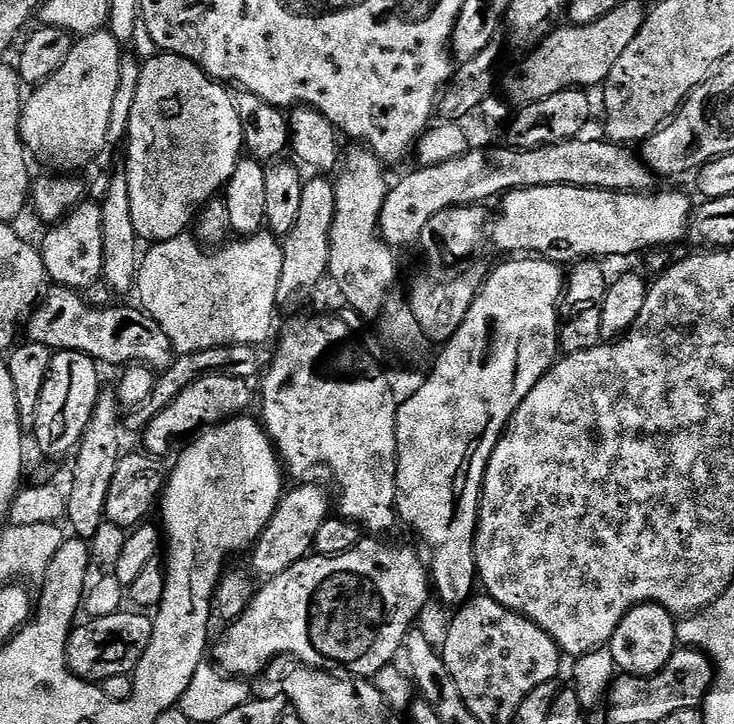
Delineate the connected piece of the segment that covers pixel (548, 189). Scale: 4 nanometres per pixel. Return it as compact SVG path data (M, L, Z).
M534 186L519 188L507 193L499 201L500 213L494 216L490 228L490 240L504 254L535 254L553 262L568 266L573 262L604 256L632 256L647 248L660 248L663 244L676 244L684 235L689 235L693 223L694 204L684 192L611 192L601 188L578 186Z

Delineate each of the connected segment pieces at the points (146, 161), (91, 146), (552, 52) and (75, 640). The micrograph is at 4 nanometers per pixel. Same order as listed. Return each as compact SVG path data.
M181 56L177 60L164 60L164 68L152 68L151 73L154 72L172 74L172 80L156 80L156 84L172 84L172 92L164 88L164 96L160 96L164 104L160 104L160 108L156 108L156 92L152 92L144 116L140 116L140 100L134 98L136 116L130 116L126 137L130 215L137 236L144 242L172 240L175 236L185 235L197 213L228 183L245 151L243 122L239 120L234 99L230 94L228 96L229 89L223 83L213 80L203 68Z
M108 30L81 36L73 43L70 54L66 54L66 62L62 62L62 66L54 70L51 78L33 91L36 93L29 100L27 97L23 101L20 139L24 141L25 149L33 157L36 155L42 163L52 167L49 169L59 170L64 174L79 173L79 168L84 168L91 160L98 159L100 151L109 147L110 110L114 106L114 93L118 90L121 55L122 44Z
M617 3L614 10L610 10L610 14L606 14L602 18L598 18L598 22L590 22L589 24L569 23L568 28L565 26L557 26L519 61L516 73L508 80L508 88L501 87L495 94L484 99L482 112L485 112L492 120L507 121L513 115L512 100L516 106L536 103L540 99L550 98L551 95L558 94L559 91L566 91L567 88L577 88L592 90L592 87L603 85L607 80L610 70L614 70L614 62L618 62L618 58L622 58L622 50L626 50L626 46L630 46L630 42L634 42L634 38L638 34L638 30L642 30L646 8L640 4L624 4Z
M121 610L109 616L94 616L85 619L85 624L77 623L68 637L68 669L81 680L101 682L115 675L129 675L136 671L142 654L146 654L146 646L152 641L151 615L140 610Z

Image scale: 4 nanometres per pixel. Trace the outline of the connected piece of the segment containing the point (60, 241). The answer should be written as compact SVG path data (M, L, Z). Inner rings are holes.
M81 202L59 221L38 244L47 279L61 288L83 290L103 277L102 208L99 203Z

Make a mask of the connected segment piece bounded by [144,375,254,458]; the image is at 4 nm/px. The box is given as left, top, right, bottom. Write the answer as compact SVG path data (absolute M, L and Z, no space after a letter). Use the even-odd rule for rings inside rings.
M208 375L198 378L174 402L166 406L153 420L149 420L146 425L144 440L147 451L157 458L167 457L167 452L172 448L172 440L179 436L192 438L201 430L213 425L221 424L222 421L229 419L237 414L244 414L249 411L248 407L254 404L254 392L248 389L249 381L239 380L236 377L224 377Z

